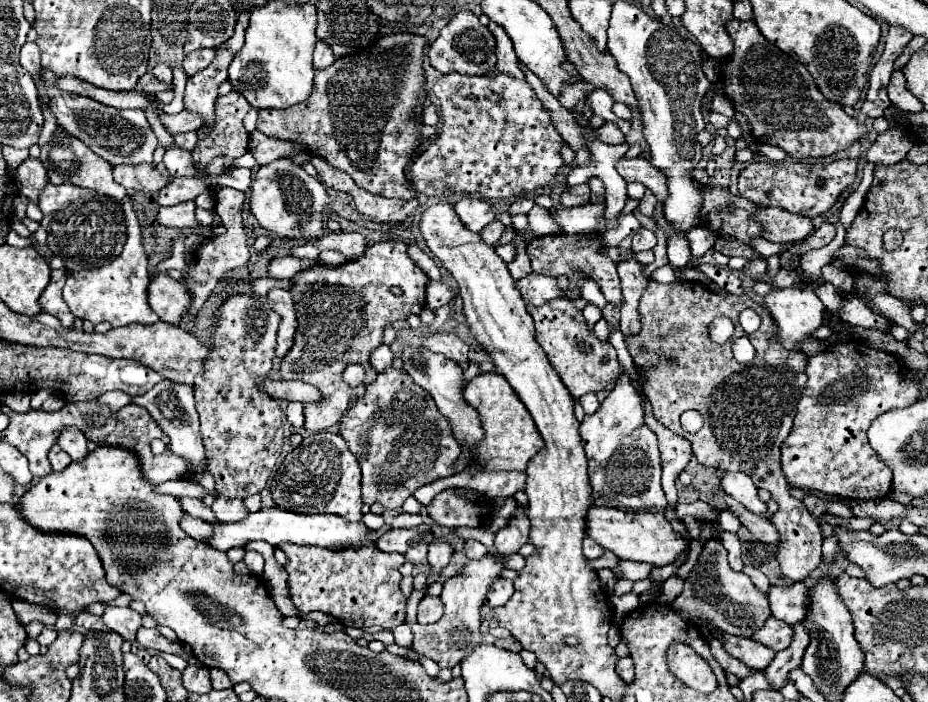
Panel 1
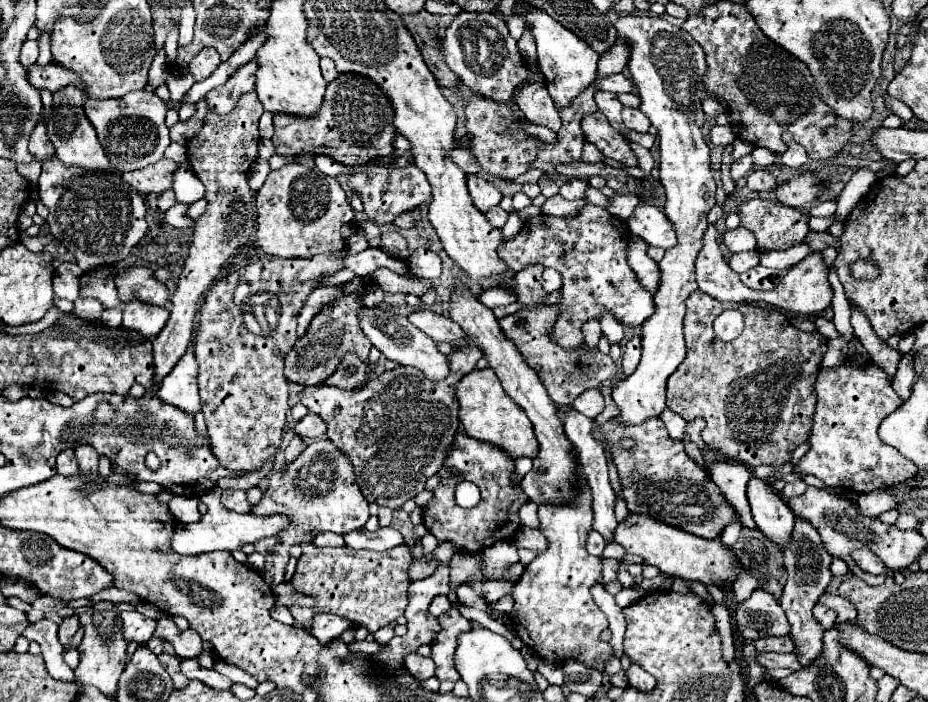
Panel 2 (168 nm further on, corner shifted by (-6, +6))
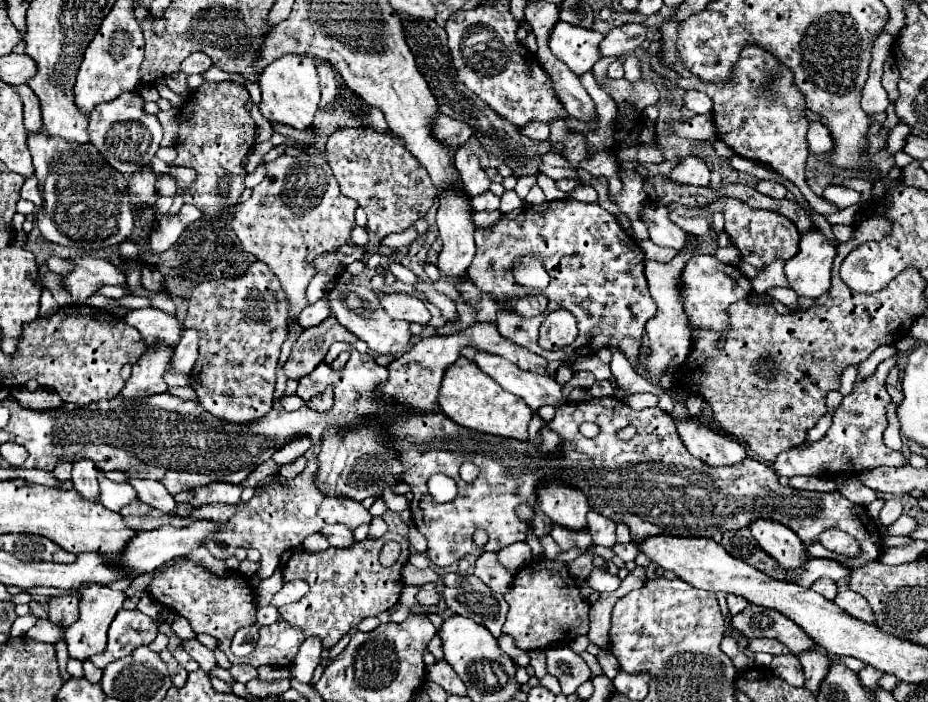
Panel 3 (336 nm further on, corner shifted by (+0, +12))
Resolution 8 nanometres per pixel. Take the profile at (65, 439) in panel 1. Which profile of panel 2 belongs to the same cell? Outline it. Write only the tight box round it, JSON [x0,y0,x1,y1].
[76,445,98,477]

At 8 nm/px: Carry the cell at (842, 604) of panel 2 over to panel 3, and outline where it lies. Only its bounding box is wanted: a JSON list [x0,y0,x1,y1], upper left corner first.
[834,591,874,623]

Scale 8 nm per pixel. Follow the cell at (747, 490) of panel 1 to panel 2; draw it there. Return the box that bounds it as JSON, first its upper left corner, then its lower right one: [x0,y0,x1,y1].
[748,477,794,549]

